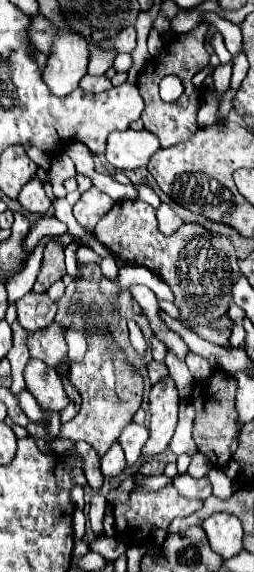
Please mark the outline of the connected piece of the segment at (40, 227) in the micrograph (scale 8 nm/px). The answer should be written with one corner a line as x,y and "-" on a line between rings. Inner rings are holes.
47,215
39,217
39,221
31,227
31,231
29,231
27,239
25,239
25,247
31,253
33,247
39,243
39,239
43,235
59,235
59,233
65,233
65,231
67,231
67,225
57,221
55,217
47,217

